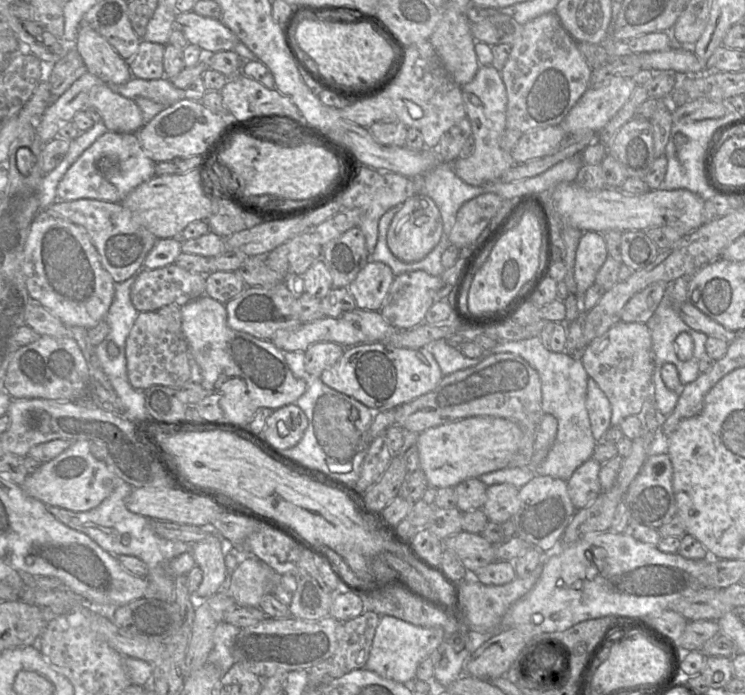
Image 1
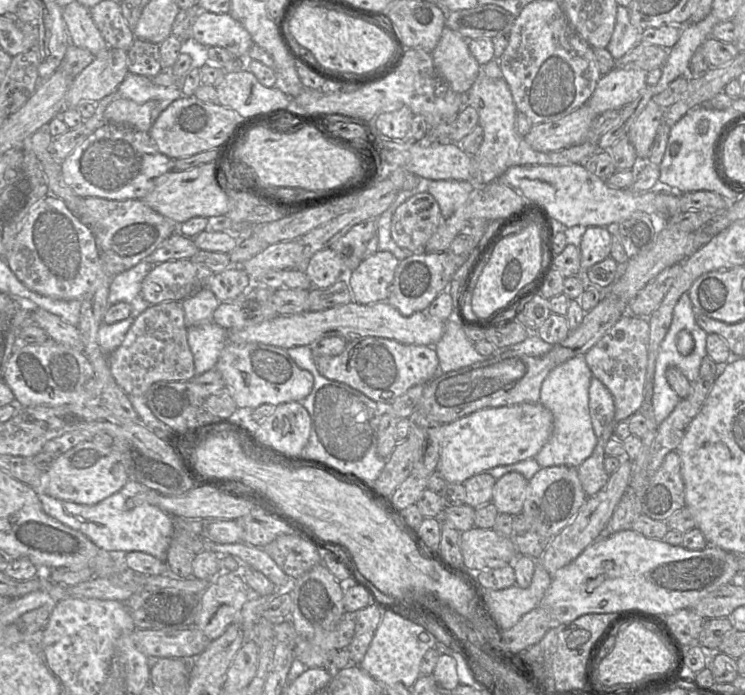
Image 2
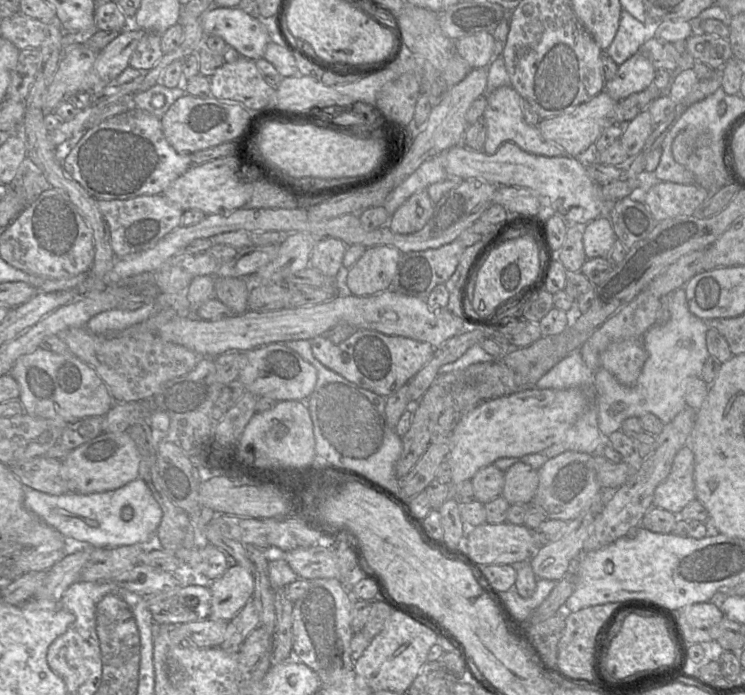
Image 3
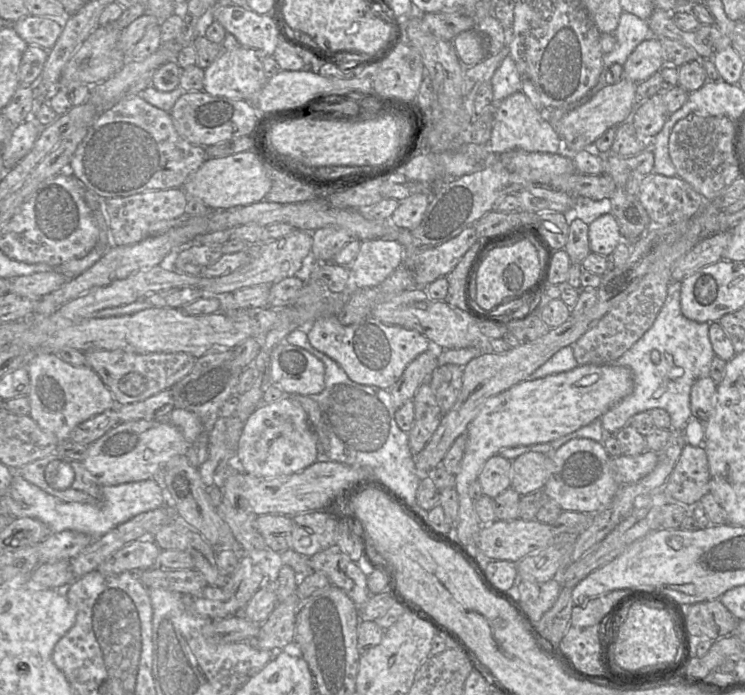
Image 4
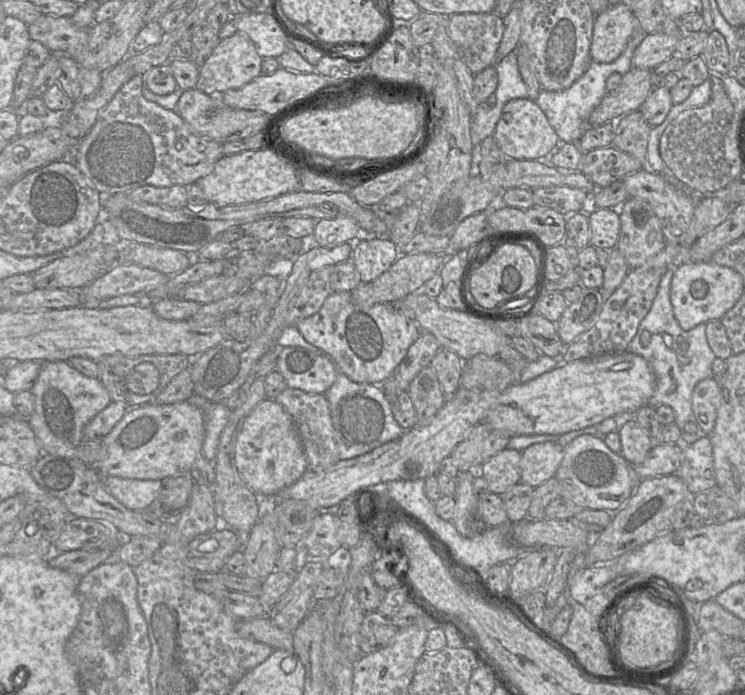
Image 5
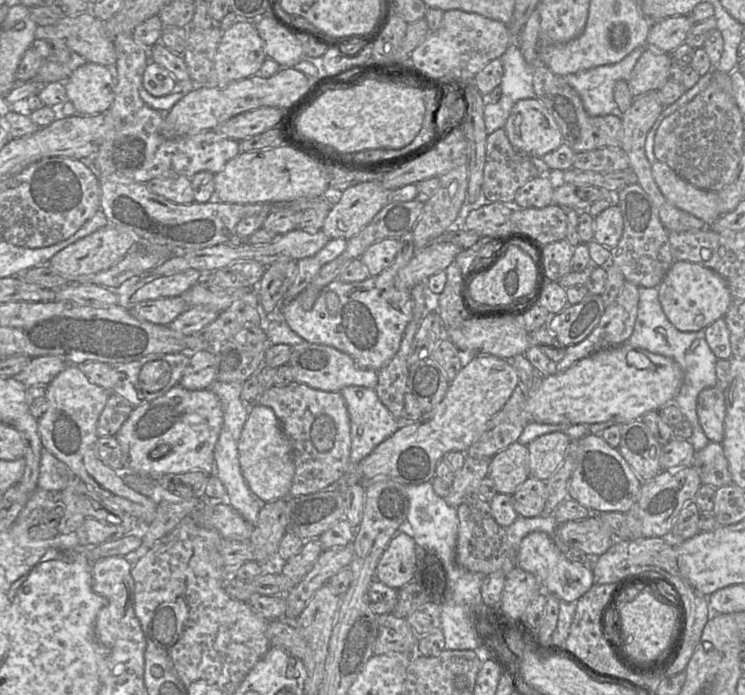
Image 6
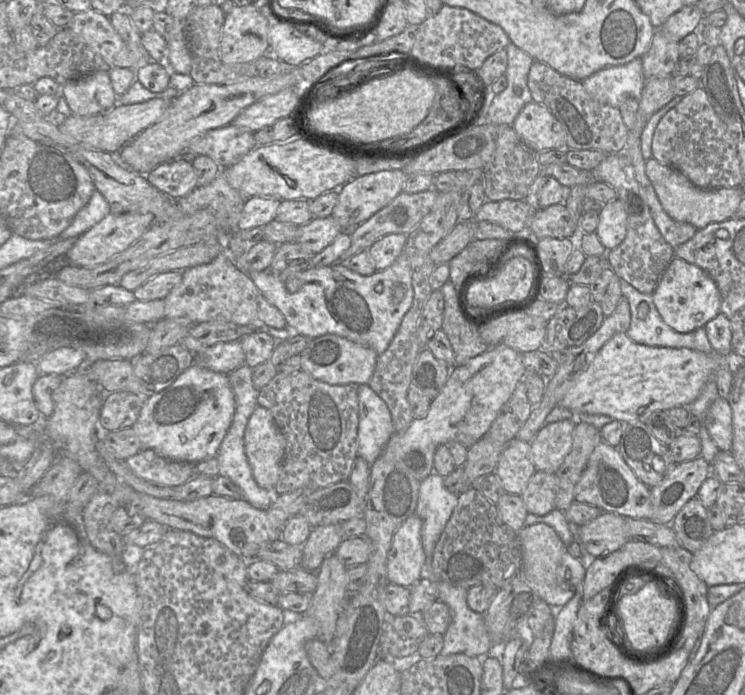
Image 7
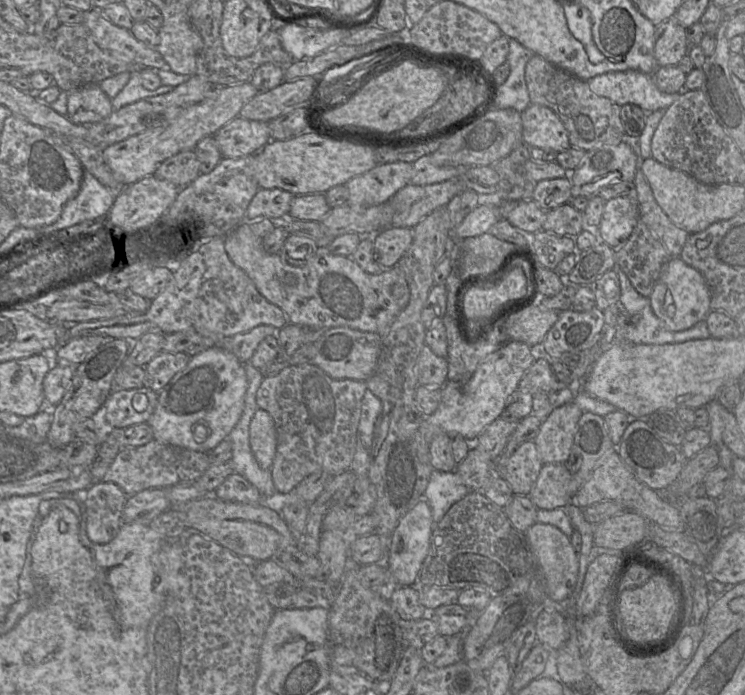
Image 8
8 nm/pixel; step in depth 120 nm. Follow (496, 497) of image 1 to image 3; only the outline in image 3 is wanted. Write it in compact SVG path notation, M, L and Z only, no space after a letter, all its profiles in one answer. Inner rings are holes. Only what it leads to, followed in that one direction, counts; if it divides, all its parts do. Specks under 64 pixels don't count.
M518 461L505 471L502 496L510 505L530 503L536 494L538 484L538 470Z

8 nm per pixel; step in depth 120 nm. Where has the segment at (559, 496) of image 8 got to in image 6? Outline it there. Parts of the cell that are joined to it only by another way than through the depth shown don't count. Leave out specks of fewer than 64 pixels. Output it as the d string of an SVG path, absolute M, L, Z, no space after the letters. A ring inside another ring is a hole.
M530 476L515 491L512 498L514 509L519 516L541 516L547 498L546 481Z

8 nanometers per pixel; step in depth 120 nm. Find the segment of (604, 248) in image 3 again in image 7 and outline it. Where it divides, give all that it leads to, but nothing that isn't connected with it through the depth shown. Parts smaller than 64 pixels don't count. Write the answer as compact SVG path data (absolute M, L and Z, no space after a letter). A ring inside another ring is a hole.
M615 198L604 204L599 212L595 233L607 251L616 248L626 237L627 214L623 203Z

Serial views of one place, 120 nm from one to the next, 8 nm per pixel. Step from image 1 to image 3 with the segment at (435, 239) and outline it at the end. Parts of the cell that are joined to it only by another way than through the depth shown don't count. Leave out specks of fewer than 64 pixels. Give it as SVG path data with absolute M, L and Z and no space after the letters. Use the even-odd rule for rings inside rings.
M426 190L413 194L393 214L390 229L399 234L421 230L431 218L434 205Z

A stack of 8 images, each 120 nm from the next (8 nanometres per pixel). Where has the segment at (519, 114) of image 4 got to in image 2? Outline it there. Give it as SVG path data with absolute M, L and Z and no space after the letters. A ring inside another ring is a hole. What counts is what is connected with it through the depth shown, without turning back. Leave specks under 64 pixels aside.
M481 71L481 75L466 93L466 105L473 107L478 112L478 124L484 132L480 148L473 156L475 162L474 183L476 185L485 185L497 180L512 166L578 164L583 163L589 156L599 150L596 142L583 142L579 145L552 152L539 152L532 149L524 137L517 133L515 122L518 111L510 88L504 78L490 78L483 75Z

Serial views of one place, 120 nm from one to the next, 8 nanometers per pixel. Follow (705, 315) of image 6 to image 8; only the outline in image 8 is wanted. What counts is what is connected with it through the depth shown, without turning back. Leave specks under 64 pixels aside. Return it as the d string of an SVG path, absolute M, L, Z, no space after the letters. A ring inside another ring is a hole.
M671 257L665 264L649 299L653 312L670 331L689 329L699 321L706 320L711 311L710 291L705 278L680 257Z

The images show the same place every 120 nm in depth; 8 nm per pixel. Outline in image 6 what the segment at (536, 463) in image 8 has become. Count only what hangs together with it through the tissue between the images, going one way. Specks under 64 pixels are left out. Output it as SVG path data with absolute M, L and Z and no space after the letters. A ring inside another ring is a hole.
M516 441L491 458L488 476L498 493L513 495L530 477L529 471L528 446Z

